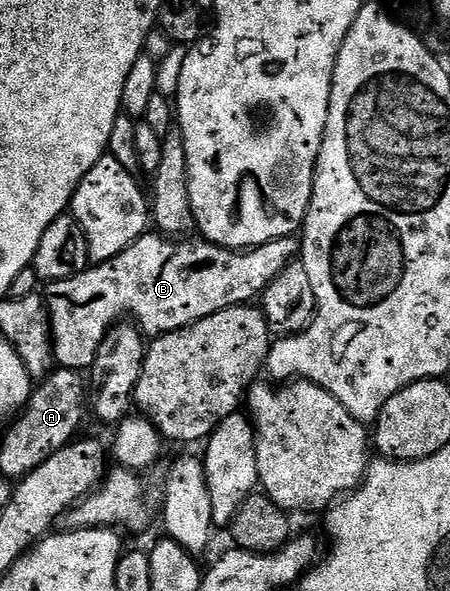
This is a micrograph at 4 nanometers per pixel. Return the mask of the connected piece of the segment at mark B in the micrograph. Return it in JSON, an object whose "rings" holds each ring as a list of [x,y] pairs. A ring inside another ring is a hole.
{"rings":[[[147,231],[141,237],[137,237],[124,251],[120,251],[120,255],[116,255],[107,261],[99,261],[91,264],[80,275],[72,275],[68,279],[49,282],[45,286],[46,293],[44,292],[44,300],[46,309],[50,313],[50,335],[54,338],[55,362],[63,369],[89,370],[91,363],[96,359],[96,351],[100,351],[100,343],[104,343],[104,335],[108,335],[108,331],[113,325],[117,325],[119,321],[126,318],[129,318],[133,324],[137,325],[143,334],[149,335],[151,338],[156,338],[161,337],[163,333],[171,333],[177,329],[188,327],[200,319],[208,319],[208,315],[216,315],[216,311],[224,311],[228,307],[249,305],[257,302],[261,298],[264,290],[284,271],[284,267],[288,267],[290,262],[295,260],[300,253],[300,241],[294,235],[281,237],[280,239],[272,239],[268,243],[260,243],[255,249],[225,249],[205,239],[197,239],[198,241],[186,240],[190,239],[171,239],[169,236],[157,231]]]}

